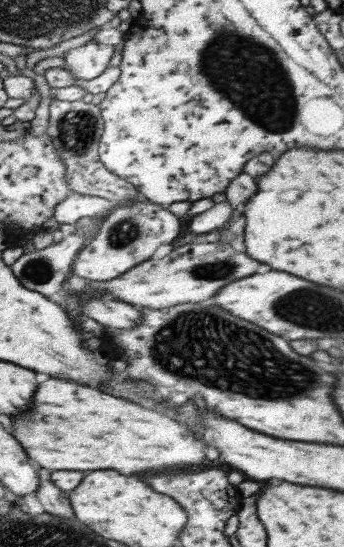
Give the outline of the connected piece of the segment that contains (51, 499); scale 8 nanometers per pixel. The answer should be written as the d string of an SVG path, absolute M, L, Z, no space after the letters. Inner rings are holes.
M39 469L42 473L41 486L36 492L39 502L48 513L63 517L64 519L75 519L75 511L70 502L68 492L62 491L57 485L52 483L50 471Z

